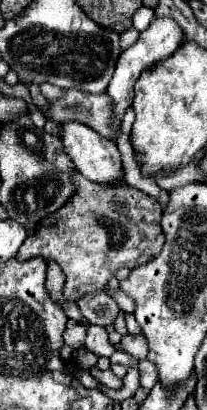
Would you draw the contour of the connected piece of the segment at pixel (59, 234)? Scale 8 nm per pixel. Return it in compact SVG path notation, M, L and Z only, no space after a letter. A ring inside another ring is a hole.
M78 171L72 177L78 187L72 201L38 223L36 233L18 249L16 259L28 261L42 255L58 261L66 275L64 297L76 301L80 293L102 291L110 275L114 275L120 267L134 269L136 265L158 257L164 245L164 233L160 227L162 211L154 197L124 185L108 187L92 183ZM130 199L140 199L140 203Z

